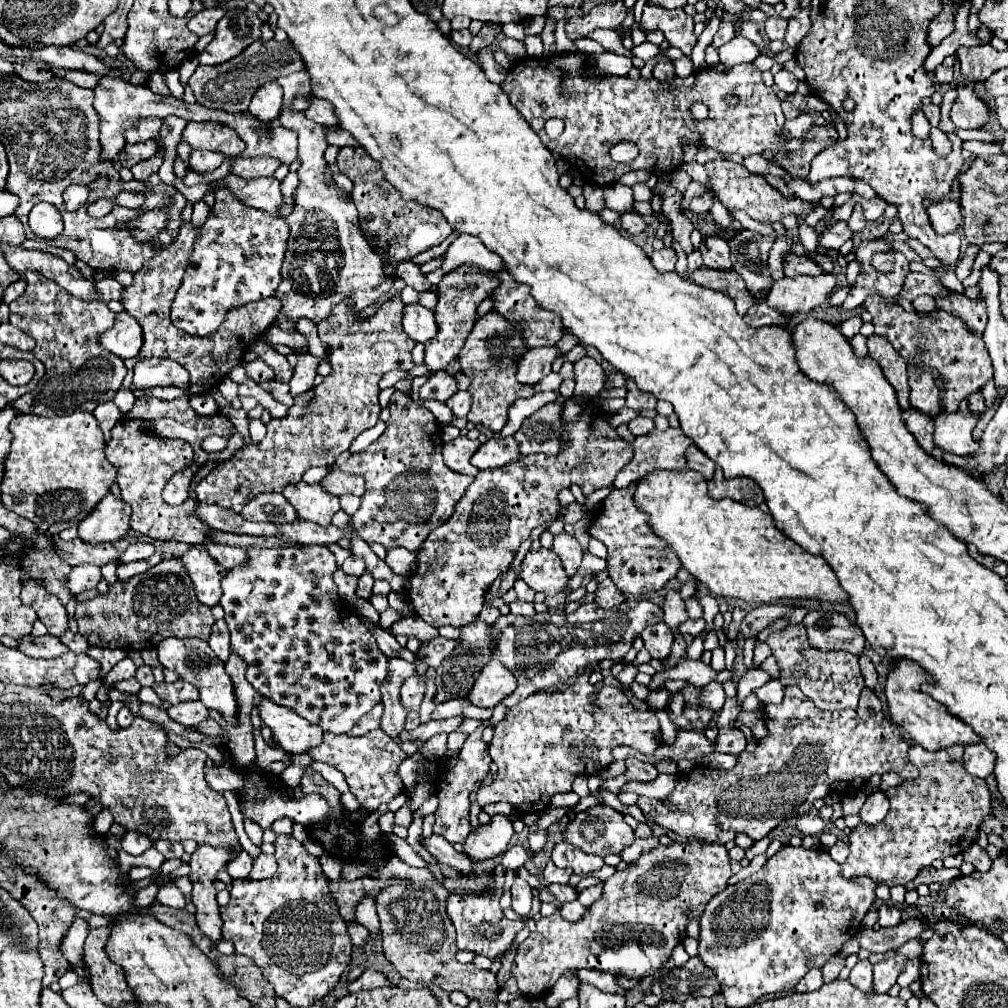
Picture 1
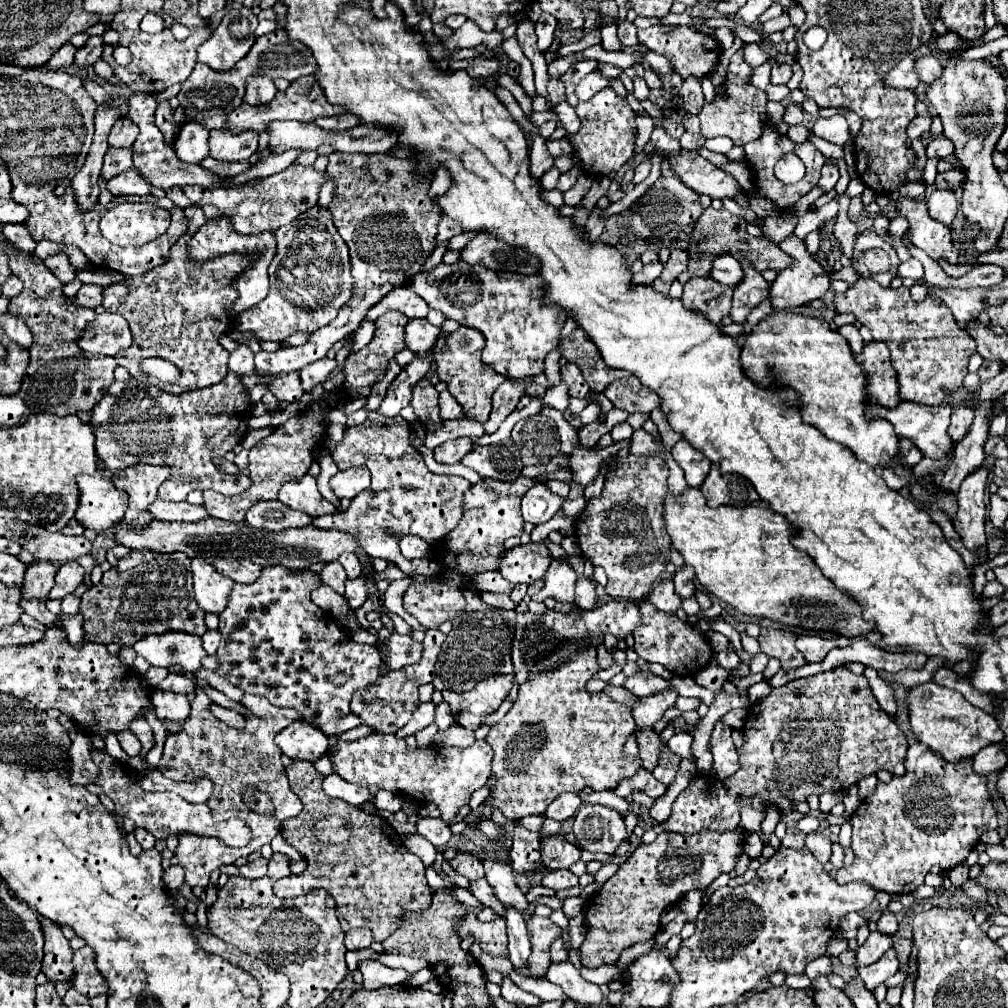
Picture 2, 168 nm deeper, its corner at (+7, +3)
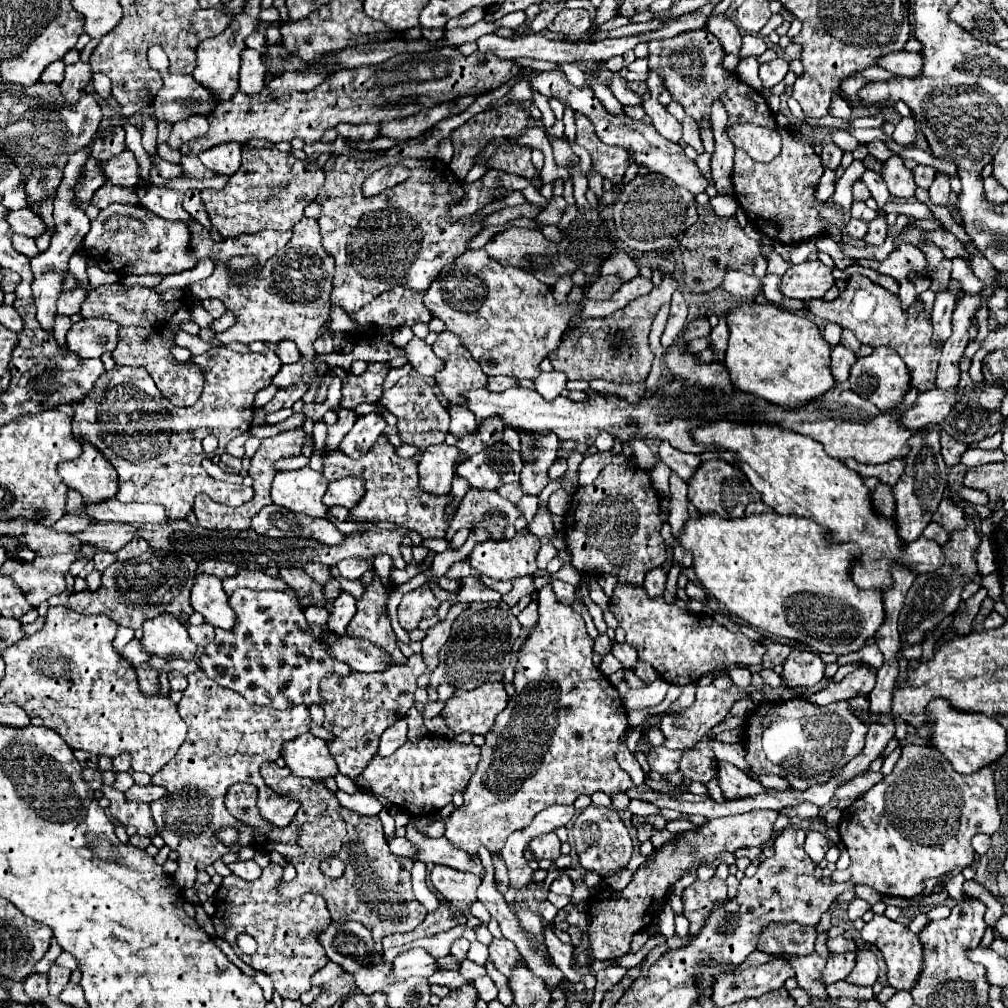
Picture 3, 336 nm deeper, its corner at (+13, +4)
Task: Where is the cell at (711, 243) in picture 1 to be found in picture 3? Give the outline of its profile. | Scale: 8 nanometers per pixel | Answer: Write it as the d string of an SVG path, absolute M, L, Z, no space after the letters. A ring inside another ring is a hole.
M727 271L721 285L729 295L741 299L755 299L761 295L761 281L755 275L745 275L741 271Z

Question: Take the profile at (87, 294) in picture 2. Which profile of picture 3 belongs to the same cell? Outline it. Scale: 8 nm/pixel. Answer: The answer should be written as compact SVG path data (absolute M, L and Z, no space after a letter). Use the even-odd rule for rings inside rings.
M63 291L59 301L57 301L57 313L59 315L73 315L73 313L79 313L81 309L81 303L85 301L85 295L87 291Z

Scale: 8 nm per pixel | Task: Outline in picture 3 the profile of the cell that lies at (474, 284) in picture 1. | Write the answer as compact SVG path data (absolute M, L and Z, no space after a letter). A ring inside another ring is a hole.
M379 413L361 415L355 421L353 429L345 435L345 439L341 441L339 447L349 457L357 459L369 451L369 447L377 441L377 437L383 433L385 427L387 427L387 421L383 419L383 415L379 415Z

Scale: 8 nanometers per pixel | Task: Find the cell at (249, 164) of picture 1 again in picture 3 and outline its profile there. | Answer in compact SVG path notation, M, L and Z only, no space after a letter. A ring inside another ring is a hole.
M183 155L181 157L181 165L183 165L183 173L189 175L189 177L195 177L195 179L213 177L213 171L207 171L203 167L203 163L197 157L193 157L193 155Z

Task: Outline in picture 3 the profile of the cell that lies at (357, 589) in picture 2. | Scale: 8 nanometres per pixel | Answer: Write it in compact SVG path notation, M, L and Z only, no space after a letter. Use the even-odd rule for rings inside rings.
M341 591L341 595L337 597L335 607L333 607L333 611L329 615L329 621L327 621L329 629L335 635L345 635L345 627L351 623L353 615L355 615L355 609L357 609L355 603L357 603L357 599L347 591Z

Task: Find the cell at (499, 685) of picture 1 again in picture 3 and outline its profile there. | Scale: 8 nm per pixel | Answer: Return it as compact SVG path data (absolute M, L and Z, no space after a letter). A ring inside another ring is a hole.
M495 681L485 683L473 691L457 689L445 703L441 717L455 735L463 731L485 735L493 727L495 717L501 713L505 705L505 685L501 681Z

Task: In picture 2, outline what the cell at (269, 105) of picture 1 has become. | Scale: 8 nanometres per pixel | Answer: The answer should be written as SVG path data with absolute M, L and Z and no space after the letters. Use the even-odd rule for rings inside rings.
M249 76L247 78L247 90L245 90L245 102L249 104L267 104L273 100L277 88L271 78L267 76Z

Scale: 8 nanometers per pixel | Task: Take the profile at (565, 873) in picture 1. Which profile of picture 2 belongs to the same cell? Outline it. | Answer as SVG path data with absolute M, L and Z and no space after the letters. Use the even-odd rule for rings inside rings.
M553 870L543 876L543 886L553 888L553 890L563 890L563 888L577 886L577 880L579 878L569 870Z

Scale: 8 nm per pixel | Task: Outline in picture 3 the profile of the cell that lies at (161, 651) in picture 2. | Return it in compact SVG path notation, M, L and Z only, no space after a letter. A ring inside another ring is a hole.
M169 613L143 623L141 645L147 653L157 657L193 659L197 653L197 645L189 639L187 627L183 627Z

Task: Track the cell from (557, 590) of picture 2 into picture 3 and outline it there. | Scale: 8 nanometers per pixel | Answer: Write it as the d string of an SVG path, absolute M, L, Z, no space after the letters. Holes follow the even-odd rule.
M551 583L537 591L537 601L539 621L533 635L519 651L513 681L515 695L485 735L477 771L463 793L465 803L457 807L445 823L445 837L471 855L475 855L481 845L489 851L499 851L513 831L527 827L539 811L553 803L573 805L579 795L593 795L595 791L615 795L633 787L629 773L617 765L615 757L619 737L629 727L627 711L615 687L593 665L593 639L587 635L581 613L571 605L563 605L553 595Z

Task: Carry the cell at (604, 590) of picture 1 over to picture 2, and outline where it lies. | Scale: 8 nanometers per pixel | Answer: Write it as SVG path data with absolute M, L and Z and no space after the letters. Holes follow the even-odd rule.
M577 578L577 586L575 586L575 604L581 610L591 610L595 606L595 582L589 578Z

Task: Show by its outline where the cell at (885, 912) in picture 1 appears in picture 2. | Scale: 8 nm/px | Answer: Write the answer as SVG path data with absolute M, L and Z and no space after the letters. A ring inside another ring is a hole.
M887 910L881 918L879 918L879 922L877 922L877 930L881 932L881 934L887 934L887 936L893 936L895 932L897 932L897 918Z

